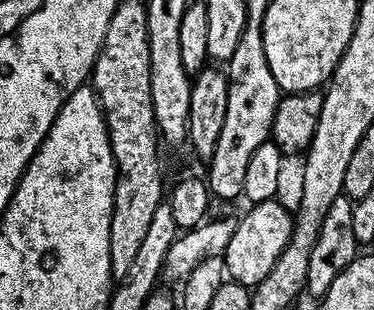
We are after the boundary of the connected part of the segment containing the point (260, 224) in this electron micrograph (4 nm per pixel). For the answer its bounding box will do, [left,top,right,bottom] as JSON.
[224,200,294,287]

